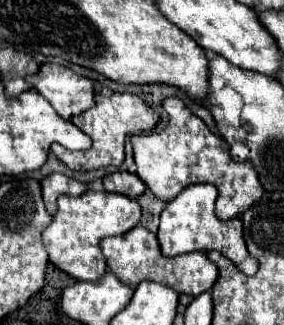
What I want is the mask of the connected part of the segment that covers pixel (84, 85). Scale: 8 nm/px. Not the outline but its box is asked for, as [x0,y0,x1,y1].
[26,63,94,119]

